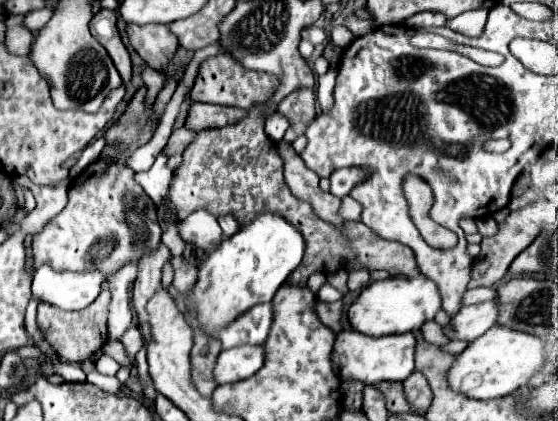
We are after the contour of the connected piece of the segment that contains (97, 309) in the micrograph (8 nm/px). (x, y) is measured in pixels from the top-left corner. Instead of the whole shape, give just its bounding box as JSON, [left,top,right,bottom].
[37,288,111,362]

